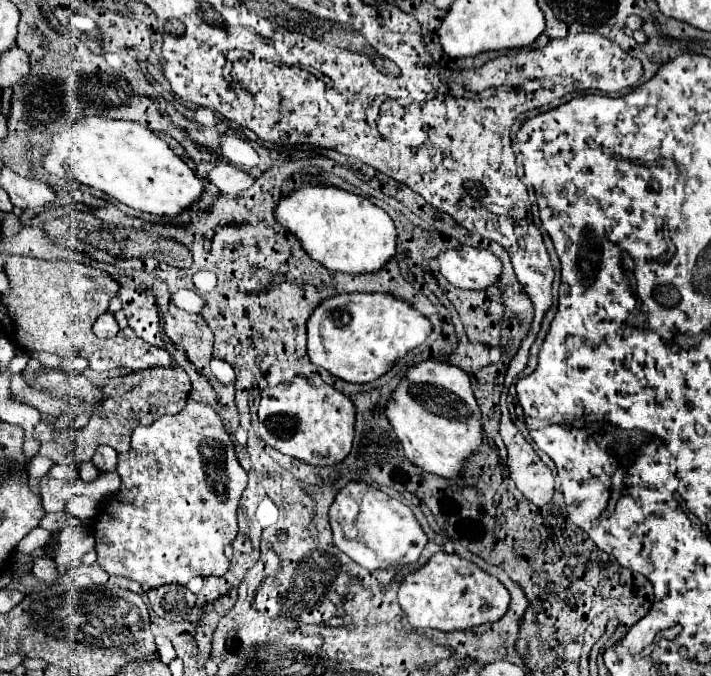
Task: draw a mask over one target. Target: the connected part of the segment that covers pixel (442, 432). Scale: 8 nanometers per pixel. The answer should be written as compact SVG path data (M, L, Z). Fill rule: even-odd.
M430 359L414 365L392 393L386 415L406 457L428 473L458 479L464 461L480 451L482 413L474 399L470 377L450 363Z

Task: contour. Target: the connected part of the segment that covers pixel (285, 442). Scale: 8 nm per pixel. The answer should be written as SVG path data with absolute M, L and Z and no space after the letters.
M294 377L288 383L266 387L258 405L260 437L274 449L318 467L342 463L354 439L356 409L350 397L314 377Z

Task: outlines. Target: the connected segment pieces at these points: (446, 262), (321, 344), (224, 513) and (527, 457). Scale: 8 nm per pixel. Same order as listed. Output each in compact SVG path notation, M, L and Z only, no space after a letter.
M476 247L448 249L438 255L440 273L460 289L482 291L490 285L496 285L502 275L502 261L486 251Z
M348 293L322 301L308 319L308 357L314 365L348 383L370 383L388 373L398 359L426 341L432 323L414 307L388 293Z
M188 401L186 407L176 413L176 415L164 415L158 421L154 421L148 427L136 427L132 433L132 449L128 453L120 453L118 455L118 475L122 477L122 485L118 489L118 493L114 495L114 501L106 501L100 509L100 517L94 523L94 539L96 539L96 555L98 555L98 563L110 573L110 575L120 575L120 577L128 577L132 581L138 581L144 589L154 589L154 587L162 587L162 585L186 585L192 577L208 577L208 575L224 575L230 567L228 557L224 555L226 545L230 545L236 535L238 535L238 521L236 521L236 511L238 511L238 503L242 497L242 491L248 483L248 475L246 471L240 467L236 455L234 455L234 445L230 435L224 431L222 419L218 417L218 413L204 405L204 403L196 403L196 401Z
M500 405L502 419L500 419L500 435L508 449L508 471L514 479L516 487L530 499L536 507L544 507L552 501L554 495L554 475L552 471L540 461L532 445L522 437L516 425L510 419L508 407Z

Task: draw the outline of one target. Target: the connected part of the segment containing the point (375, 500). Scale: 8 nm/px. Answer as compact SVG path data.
M352 481L336 495L330 507L330 525L336 547L364 569L386 569L416 563L428 543L428 537L410 507L368 483Z

